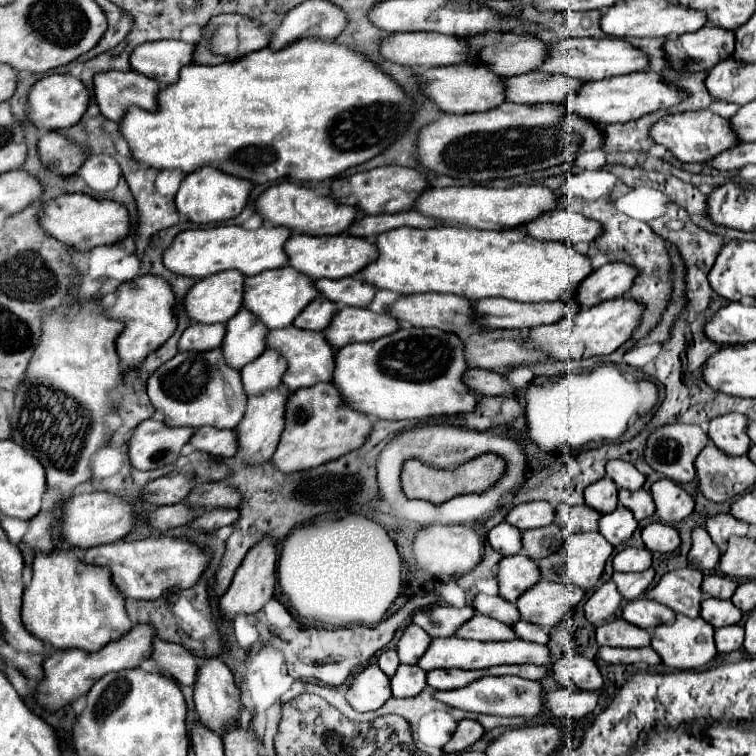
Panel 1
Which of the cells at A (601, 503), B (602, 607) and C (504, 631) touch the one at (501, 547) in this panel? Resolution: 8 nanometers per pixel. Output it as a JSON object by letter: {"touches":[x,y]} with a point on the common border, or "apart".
{"A":"apart","B":"apart","C":"apart"}

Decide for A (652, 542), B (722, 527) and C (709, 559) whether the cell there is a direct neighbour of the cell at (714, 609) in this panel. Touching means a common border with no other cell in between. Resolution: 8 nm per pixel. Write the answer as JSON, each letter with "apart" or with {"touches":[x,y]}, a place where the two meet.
{"A":"apart","B":"apart","C":"apart"}

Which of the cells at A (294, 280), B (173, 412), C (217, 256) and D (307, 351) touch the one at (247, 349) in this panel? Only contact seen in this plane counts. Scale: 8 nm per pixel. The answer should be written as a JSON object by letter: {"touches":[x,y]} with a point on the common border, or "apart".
{"A":{"touches":[255,318]},"B":{"touches":[226,363]},"C":"apart","D":{"touches":[263,339]}}

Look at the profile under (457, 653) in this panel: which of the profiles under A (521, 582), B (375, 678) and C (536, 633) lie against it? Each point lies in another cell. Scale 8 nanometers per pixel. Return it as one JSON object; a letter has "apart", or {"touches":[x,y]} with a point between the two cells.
{"A":"apart","B":"apart","C":{"touches":[531,641]}}

